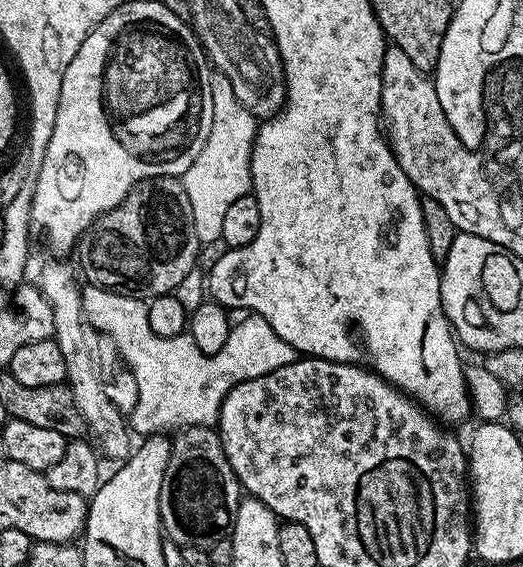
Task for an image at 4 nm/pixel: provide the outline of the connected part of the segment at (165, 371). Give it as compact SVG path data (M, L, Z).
M92 285L86 286L81 292L81 308L85 314L85 318L88 319L89 324L93 326L96 331L101 332L110 343L113 344L116 354L122 355L125 358L127 366L133 370L133 379L137 382L137 399L135 395L135 402L132 404L131 410L127 415L127 423L131 428L132 434L137 437L148 437L151 435L160 435L172 429L180 429L182 427L212 427L216 428L217 419L221 416L221 406L223 401L227 397L227 393L231 393L231 389L235 385L239 385L243 381L248 379L254 379L255 377L263 377L267 373L271 373L275 369L283 369L283 365L291 365L299 357L299 353L291 345L287 345L287 341L283 341L283 337L279 337L279 333L275 333L275 329L271 329L271 325L267 325L267 321L263 321L263 317L254 315L252 313L246 314L245 320L242 323L234 322L229 329L229 336L227 342L224 343L223 349L219 349L219 353L214 355L205 355L199 349L199 345L195 345L193 338L187 334L182 333L175 337L159 337L151 329L151 321L149 320L149 305L144 299L137 299L134 295L120 295L117 291L108 291L106 287L95 287Z

